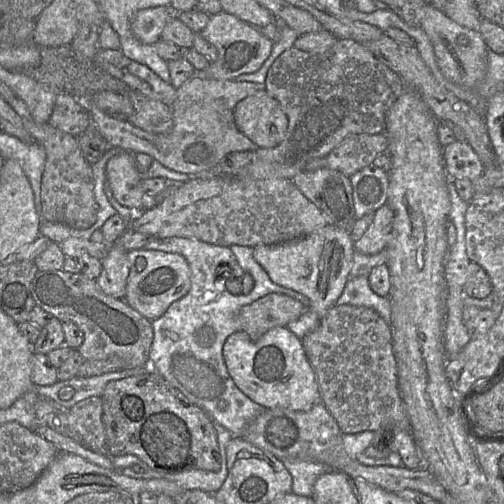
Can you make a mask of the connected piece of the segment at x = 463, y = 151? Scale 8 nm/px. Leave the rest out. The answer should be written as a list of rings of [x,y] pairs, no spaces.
[[[454,141],[443,149],[447,174],[452,179],[476,180],[484,171],[474,149],[467,142]]]

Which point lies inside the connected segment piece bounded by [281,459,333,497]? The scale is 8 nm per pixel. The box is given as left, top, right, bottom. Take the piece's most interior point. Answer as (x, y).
(304, 474)

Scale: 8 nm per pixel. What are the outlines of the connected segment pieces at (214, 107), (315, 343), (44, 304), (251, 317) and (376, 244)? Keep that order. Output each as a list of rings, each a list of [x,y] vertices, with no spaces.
[[[194,73],[193,77],[177,88],[177,96],[171,106],[172,130],[160,134],[147,132],[128,120],[103,112],[92,101],[92,93],[85,93],[85,96],[79,97],[90,113],[97,131],[110,147],[117,147],[133,154],[145,153],[169,169],[194,175],[210,170],[231,152],[254,151],[259,148],[236,126],[234,108],[239,101],[262,89],[265,89],[265,83],[207,79]]]
[[[350,304],[335,305],[320,317],[318,327],[302,339],[302,344],[315,372],[321,401],[344,434],[375,432],[388,425],[411,431],[398,386],[391,327],[374,309]]]
[[[38,270],[31,292],[37,306],[61,322],[75,323],[83,332],[83,343],[77,350],[85,360],[104,360],[110,355],[117,355],[126,360],[123,369],[145,366],[153,342],[151,321],[129,306],[124,299],[103,293],[96,280],[64,270]]]
[[[270,293],[241,308],[241,331],[257,340],[272,328],[287,327],[308,309],[288,295]]]
[[[385,204],[374,213],[374,219],[362,237],[354,241],[355,250],[374,255],[387,247],[391,238],[394,212]]]

